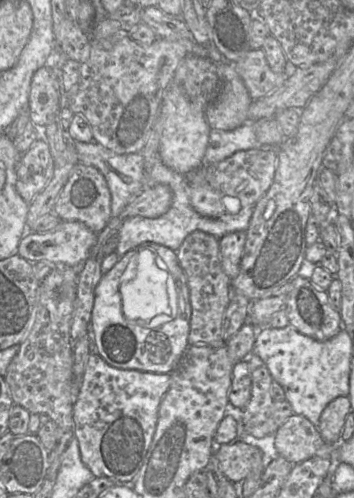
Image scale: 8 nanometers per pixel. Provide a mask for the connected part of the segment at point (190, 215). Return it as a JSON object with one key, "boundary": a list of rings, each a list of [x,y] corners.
{"boundary":[[[189,184],[188,190],[179,188],[174,193],[172,194],[170,209],[162,216],[158,218],[135,216],[123,223],[119,231],[119,241],[115,251],[119,257],[145,242],[160,244],[177,251],[184,239],[194,231],[203,231],[220,239],[231,232],[246,231],[249,226],[254,207],[244,207],[236,214],[224,214],[219,218],[206,217],[199,214],[192,207]]]}

